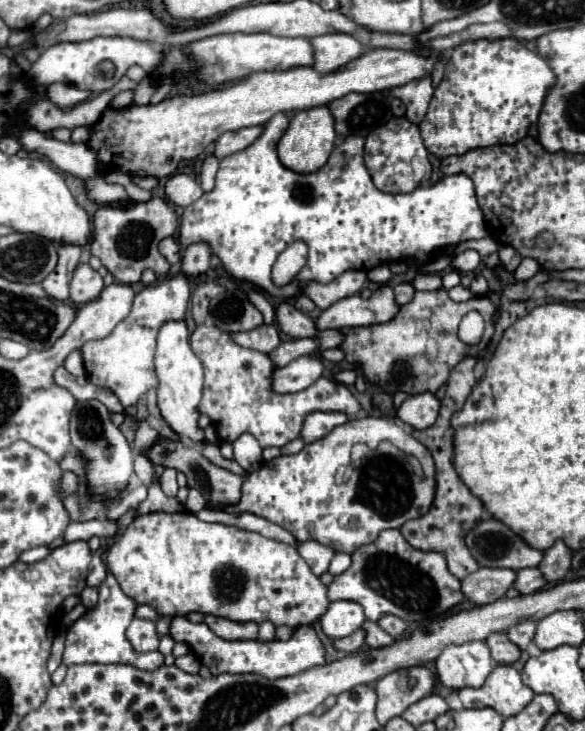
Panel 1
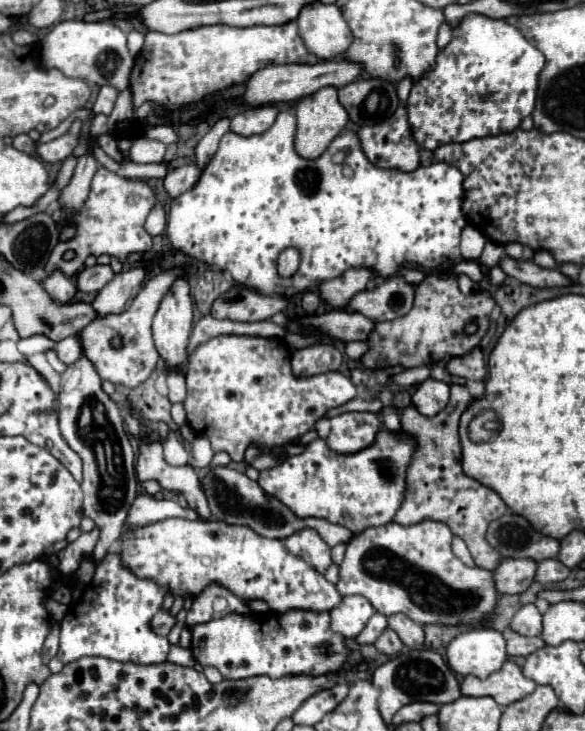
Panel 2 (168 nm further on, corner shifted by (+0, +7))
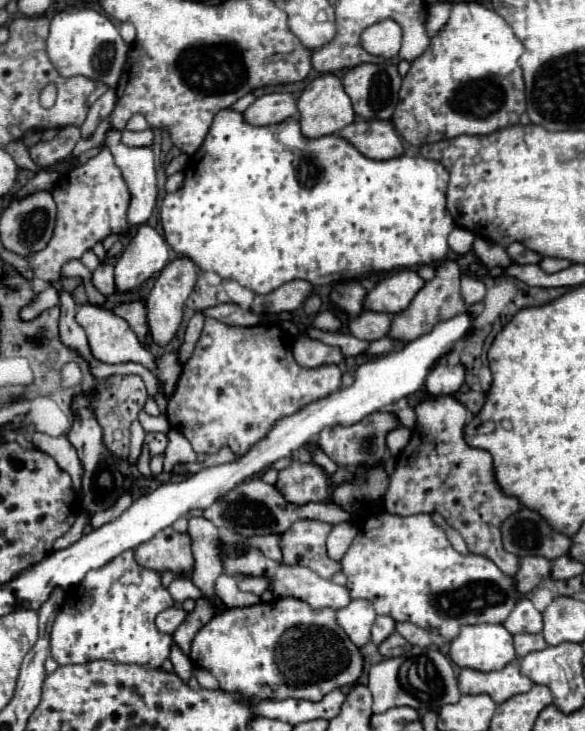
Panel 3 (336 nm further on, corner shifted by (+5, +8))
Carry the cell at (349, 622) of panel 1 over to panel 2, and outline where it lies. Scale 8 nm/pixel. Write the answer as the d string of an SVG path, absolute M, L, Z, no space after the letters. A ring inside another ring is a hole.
M349 595L339 607L331 611L331 629L347 639L355 639L367 625L369 617L375 613L373 605L361 595Z

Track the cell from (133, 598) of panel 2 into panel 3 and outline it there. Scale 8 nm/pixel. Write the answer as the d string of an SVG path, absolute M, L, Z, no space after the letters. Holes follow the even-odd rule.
M134 550L122 552L110 564L90 570L86 578L66 594L64 606L58 612L50 648L58 664L82 664L88 660L112 660L122 664L140 664L144 668L160 668L170 654L172 636L162 634L154 626L160 610L174 604L168 590L160 584L160 574L140 568L134 562Z

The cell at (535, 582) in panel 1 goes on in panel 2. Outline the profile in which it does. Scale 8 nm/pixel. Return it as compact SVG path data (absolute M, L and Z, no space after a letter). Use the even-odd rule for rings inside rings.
M547 559L547 561L539 561L539 569L535 575L535 581L539 583L559 583L563 579L567 579L569 575L569 567L565 567L559 559Z

